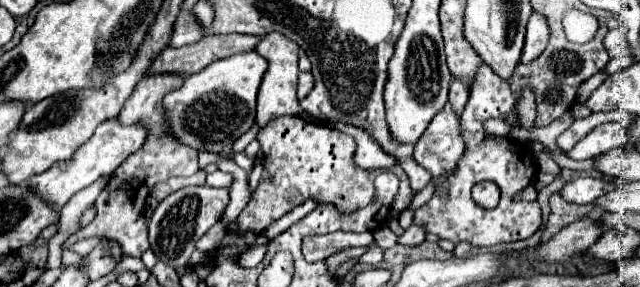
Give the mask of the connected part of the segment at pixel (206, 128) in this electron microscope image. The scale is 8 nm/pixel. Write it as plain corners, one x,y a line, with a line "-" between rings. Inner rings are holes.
250,50
244,54
234,54
222,60
214,60
210,66
202,68
200,72
190,74
186,82
180,86
180,90
172,92
172,100
164,100
164,110
168,118
166,130
174,134
182,144
198,152
216,152
216,154
226,152
256,120
256,96
264,72
266,72
266,60
256,50

